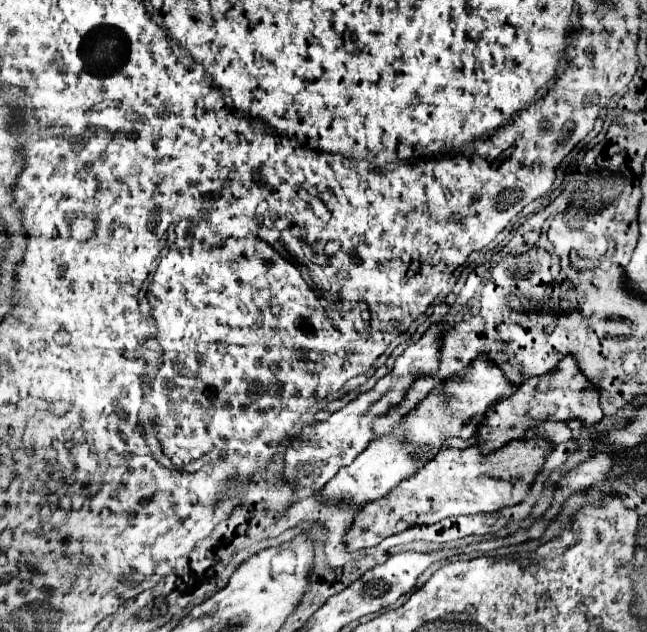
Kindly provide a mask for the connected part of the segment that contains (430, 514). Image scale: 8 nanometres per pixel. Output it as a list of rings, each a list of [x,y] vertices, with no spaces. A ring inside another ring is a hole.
[[[534,436],[530,440],[512,440],[504,448],[488,456],[484,456],[478,446],[470,446],[464,450],[440,450],[436,458],[422,470],[418,470],[412,478],[406,478],[404,482],[394,486],[384,498],[368,502],[356,514],[352,528],[344,534],[346,548],[350,552],[356,552],[376,546],[384,538],[400,534],[418,524],[434,524],[450,516],[496,512],[506,506],[516,506],[526,498],[552,448],[552,442]]]

